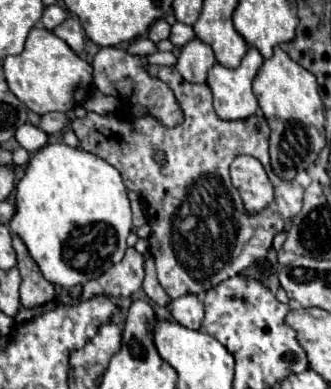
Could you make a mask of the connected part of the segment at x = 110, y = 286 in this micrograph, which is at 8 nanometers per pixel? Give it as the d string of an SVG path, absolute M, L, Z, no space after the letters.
M133 247L125 251L123 261L115 263L107 273L97 279L91 279L83 285L83 299L95 295L113 295L113 297L129 297L133 295L145 277L145 255L137 253Z

